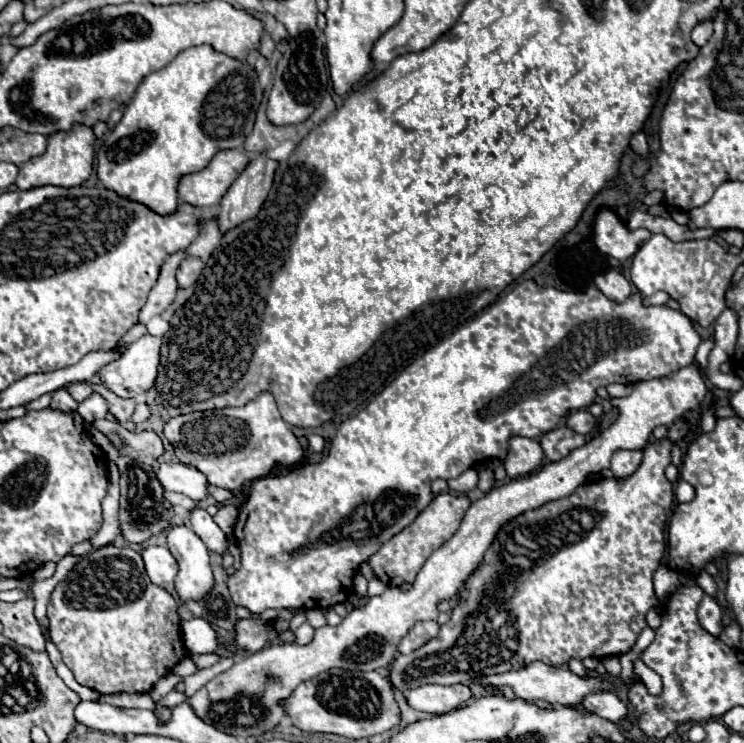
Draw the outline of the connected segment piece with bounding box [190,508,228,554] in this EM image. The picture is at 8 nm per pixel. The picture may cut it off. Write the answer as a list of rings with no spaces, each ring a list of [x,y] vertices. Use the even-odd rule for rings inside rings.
[[[204,508],[192,510],[190,522],[192,522],[192,530],[200,536],[200,540],[206,544],[210,552],[224,554],[228,550],[228,536],[220,530],[220,526],[214,522],[214,518]]]

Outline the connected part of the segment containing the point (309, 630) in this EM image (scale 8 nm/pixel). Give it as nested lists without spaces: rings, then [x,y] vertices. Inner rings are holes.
[[[304,622],[304,624],[294,632],[294,636],[296,636],[296,642],[298,642],[298,644],[308,644],[308,642],[312,640],[312,636],[314,636],[314,628]]]

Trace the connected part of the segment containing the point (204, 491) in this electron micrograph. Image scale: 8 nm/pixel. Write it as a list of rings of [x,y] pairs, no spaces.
[[[168,462],[168,464],[162,464],[156,472],[158,472],[160,484],[170,492],[186,494],[196,502],[202,502],[210,496],[206,476],[188,464]]]

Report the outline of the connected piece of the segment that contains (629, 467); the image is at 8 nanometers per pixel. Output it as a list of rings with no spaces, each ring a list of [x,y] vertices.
[[[618,450],[612,456],[612,474],[614,476],[630,476],[642,462],[642,452],[640,450]]]

